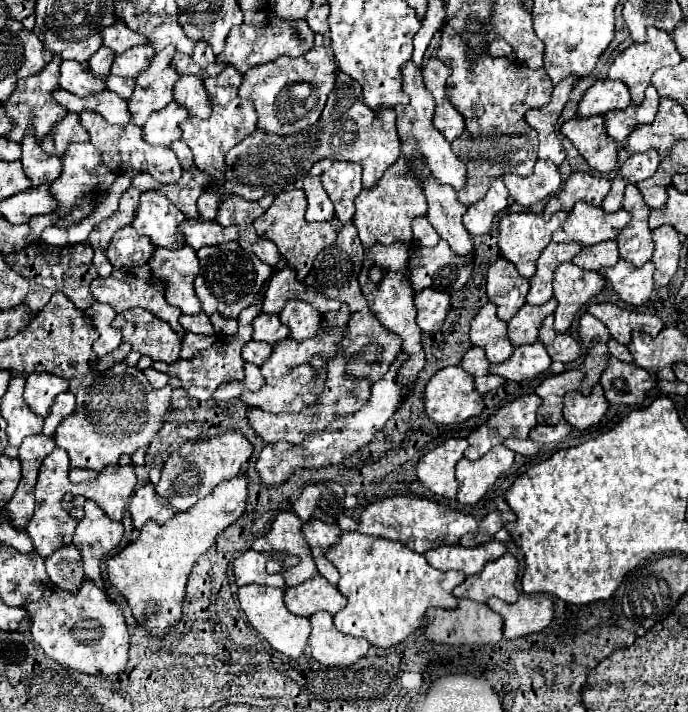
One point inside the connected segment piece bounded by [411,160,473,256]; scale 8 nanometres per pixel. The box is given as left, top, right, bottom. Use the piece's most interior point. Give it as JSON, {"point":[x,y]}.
{"point":[444,213]}

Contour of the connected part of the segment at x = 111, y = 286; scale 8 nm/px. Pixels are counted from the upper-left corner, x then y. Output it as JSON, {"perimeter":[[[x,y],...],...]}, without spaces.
{"perimeter":[[[147,264],[139,266],[139,268],[121,268],[121,270],[113,270],[107,278],[97,278],[91,282],[91,294],[97,302],[105,302],[105,304],[111,304],[115,308],[115,312],[123,312],[123,310],[129,310],[129,308],[135,308],[135,306],[141,306],[149,312],[153,312],[157,318],[165,320],[175,332],[179,332],[179,336],[185,334],[185,328],[179,324],[179,308],[175,306],[169,306],[165,302],[165,296],[163,296],[163,288],[157,284],[153,286],[151,284],[151,270]]]}

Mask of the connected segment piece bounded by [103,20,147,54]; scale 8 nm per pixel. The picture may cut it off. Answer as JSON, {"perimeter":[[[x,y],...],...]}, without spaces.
{"perimeter":[[[115,20],[115,24],[103,28],[103,46],[111,48],[115,54],[121,54],[137,44],[147,44],[147,38],[127,28],[127,24],[123,24],[121,20]]]}

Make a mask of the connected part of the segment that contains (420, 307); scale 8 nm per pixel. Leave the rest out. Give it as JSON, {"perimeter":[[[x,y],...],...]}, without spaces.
{"perimeter":[[[423,288],[423,292],[415,292],[415,308],[417,308],[417,324],[423,332],[435,334],[449,308],[449,294],[435,292],[433,288]]]}

